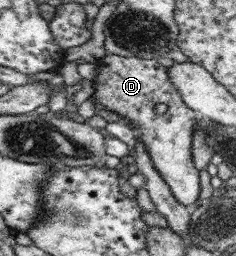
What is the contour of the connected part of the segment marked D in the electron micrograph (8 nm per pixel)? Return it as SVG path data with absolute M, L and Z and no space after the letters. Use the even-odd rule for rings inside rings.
M104 54L94 63L96 74L93 81L93 100L100 103L107 110L114 111L134 125L136 137L145 147L152 167L158 172L162 181L169 187L172 197L178 203L185 205L188 209L194 209L193 203L198 200L198 170L193 166L191 160L190 146L193 136L194 111L188 109L173 85L166 76L166 67L162 67L157 60L142 59L139 57L120 57L112 54ZM164 103L166 111L161 115L154 113L154 105Z

